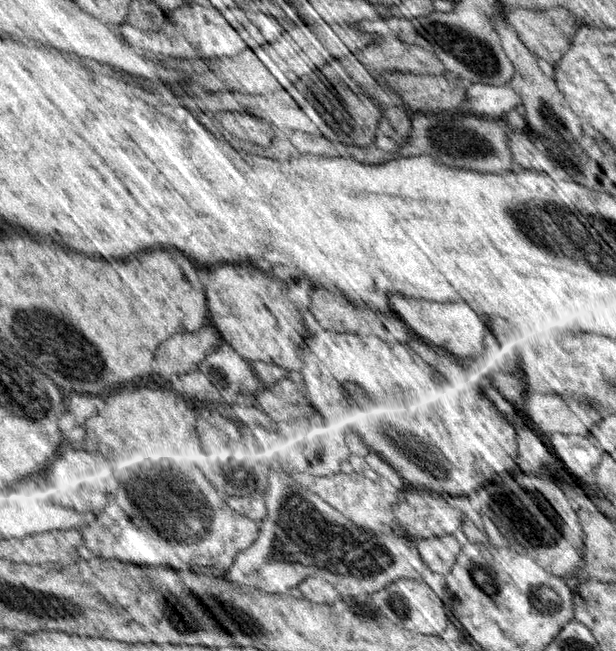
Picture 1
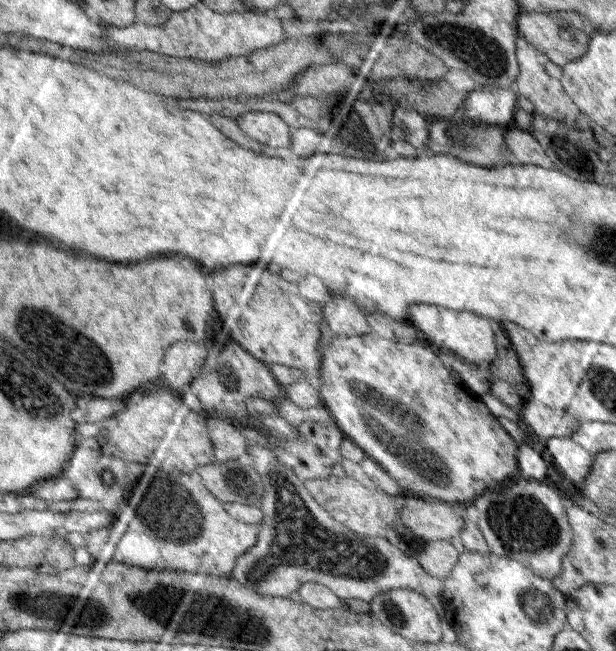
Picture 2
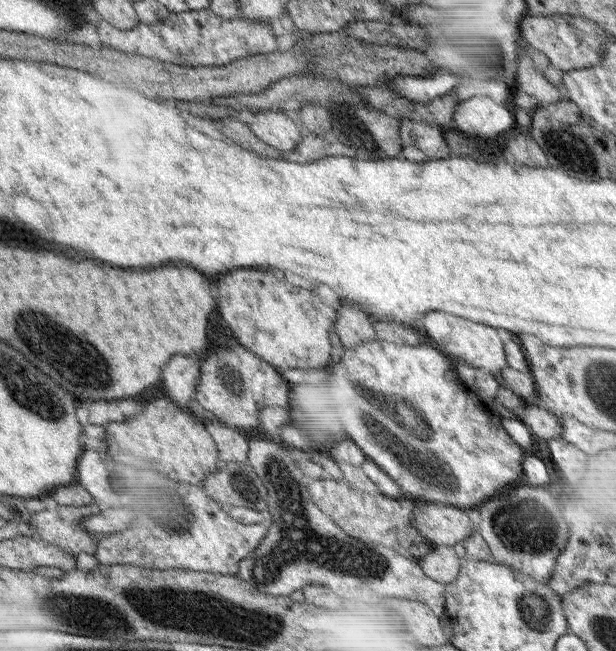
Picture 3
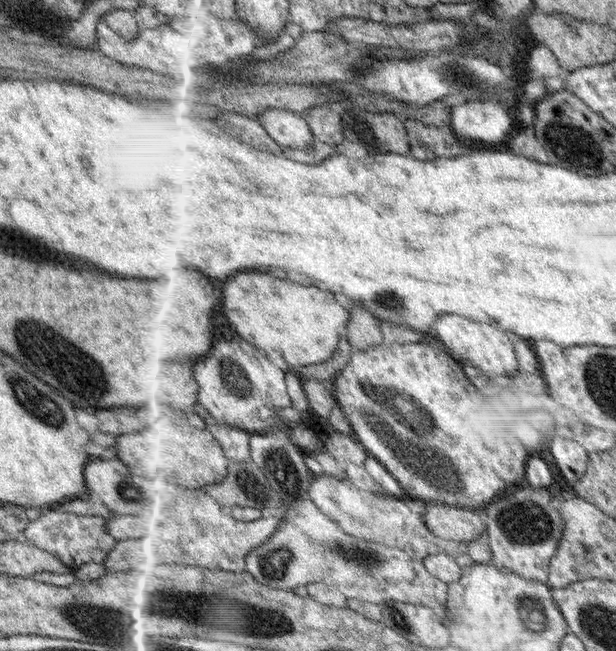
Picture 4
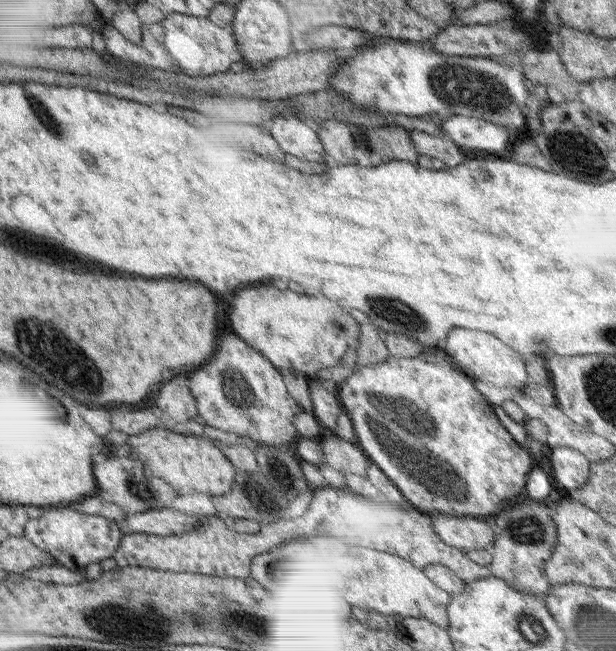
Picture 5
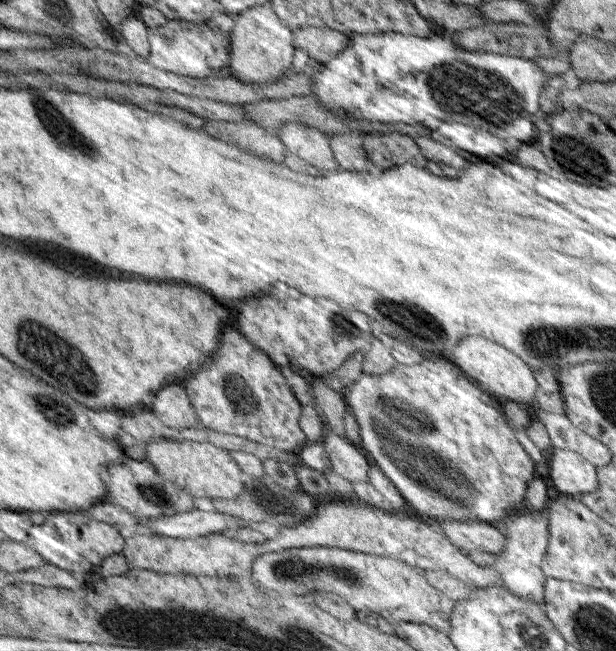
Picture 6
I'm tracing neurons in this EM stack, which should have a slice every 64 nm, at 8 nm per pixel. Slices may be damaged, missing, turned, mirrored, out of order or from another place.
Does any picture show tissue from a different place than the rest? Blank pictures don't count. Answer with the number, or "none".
none

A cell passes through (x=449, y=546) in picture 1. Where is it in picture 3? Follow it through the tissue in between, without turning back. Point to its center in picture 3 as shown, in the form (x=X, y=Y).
(x=442, y=565)

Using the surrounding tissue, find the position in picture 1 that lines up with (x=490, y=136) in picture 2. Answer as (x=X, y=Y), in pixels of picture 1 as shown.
(x=485, y=138)

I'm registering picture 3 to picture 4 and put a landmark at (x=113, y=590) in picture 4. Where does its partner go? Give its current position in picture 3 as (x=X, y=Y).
(x=112, y=585)

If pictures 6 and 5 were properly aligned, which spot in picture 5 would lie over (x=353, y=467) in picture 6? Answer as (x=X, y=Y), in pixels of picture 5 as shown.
(x=353, y=467)

